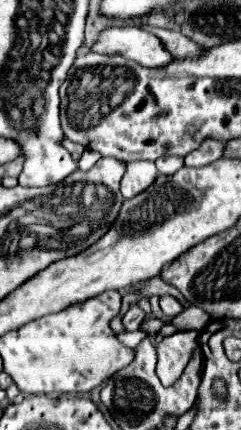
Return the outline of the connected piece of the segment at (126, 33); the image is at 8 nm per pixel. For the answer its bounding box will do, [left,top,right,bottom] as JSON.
[92,25,174,67]

